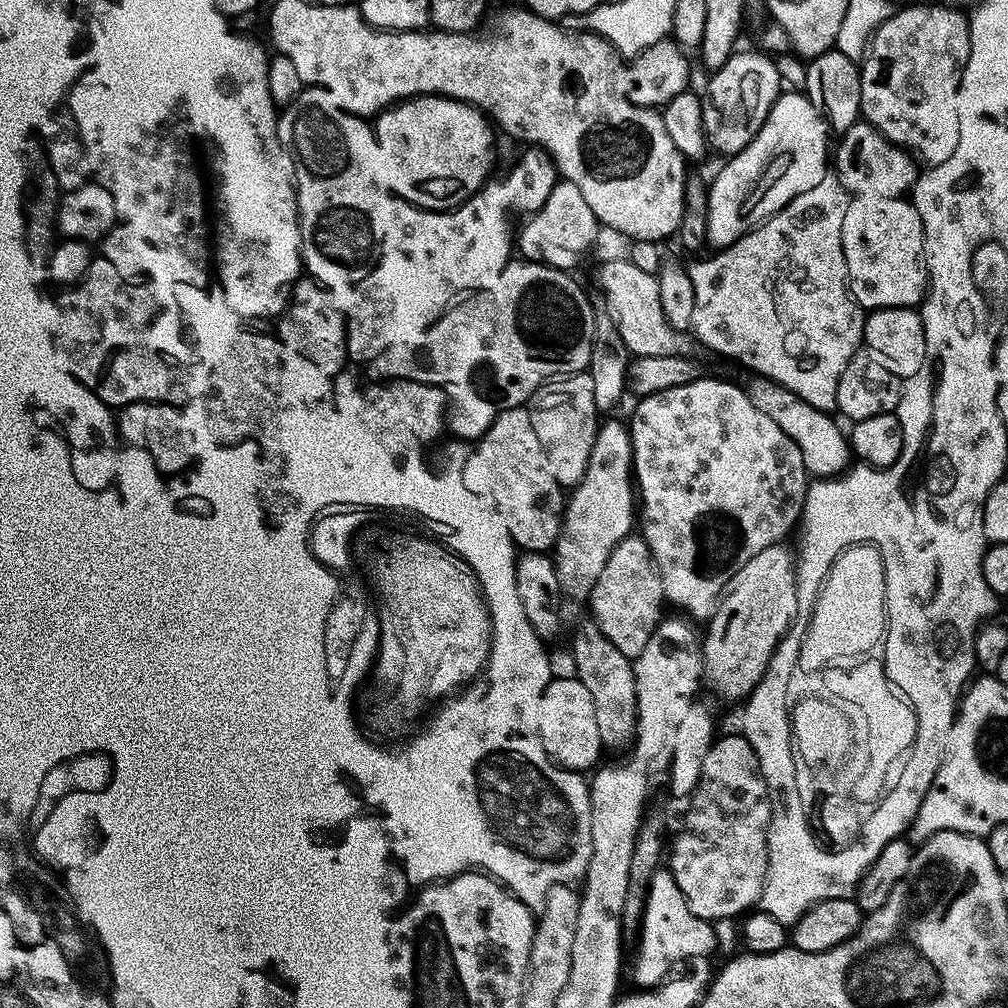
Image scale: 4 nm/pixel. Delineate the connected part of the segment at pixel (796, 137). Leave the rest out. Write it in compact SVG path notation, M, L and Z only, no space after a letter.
M781 91L766 122L756 131L756 137L742 151L735 153L740 159L740 233L743 236L769 220L775 212L781 212L798 194L818 186L829 175L826 160L830 158L830 129L821 109L803 91L800 92Z

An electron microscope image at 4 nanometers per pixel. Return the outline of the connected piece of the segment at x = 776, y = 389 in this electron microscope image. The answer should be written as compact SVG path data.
M756 376L752 379L754 380L746 386L748 397L762 414L769 415L778 426L782 427L783 432L802 451L804 468L809 475L816 478L831 478L843 473L849 467L852 458L849 441L845 431L843 434L829 413L810 406L800 396L774 383L768 377Z

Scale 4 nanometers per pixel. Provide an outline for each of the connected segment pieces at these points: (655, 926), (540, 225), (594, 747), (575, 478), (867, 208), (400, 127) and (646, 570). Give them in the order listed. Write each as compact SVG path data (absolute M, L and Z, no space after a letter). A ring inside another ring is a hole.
M658 871L651 877L651 884L648 886L648 896L644 904L643 923L640 925L638 933L638 943L640 942L640 957L636 960L636 972L640 976L653 976L654 981L660 982L671 973L671 968L679 966L683 960L688 960L691 956L708 956L712 952L712 928L713 925L707 920L700 920L690 910L684 895L678 890L678 886L672 880L671 871Z
M561 179L550 191L546 204L531 217L532 220L518 232L518 252L523 259L534 264L548 264L552 268L575 269L584 251L596 243L598 221L594 210L582 198L582 190L571 181Z
M568 674L560 680L560 689L550 686L542 698L542 710L538 720L538 730L542 746L553 764L570 772L587 773L597 767L602 745L598 736L597 716L594 715L594 701L590 691L582 686L575 675ZM551 710L556 712L552 718Z
M587 371L565 375L563 378L552 378L532 393L527 405L530 422L534 426L534 434L538 434L538 442L542 442L542 450L546 450L546 458L550 458L550 470L554 470L554 478L561 489L571 490L584 477L586 466L590 462L590 450L594 446L598 427L598 411L594 402L594 383Z
M873 192L853 195L846 206L846 218L842 218L842 254L846 258L848 290L861 308L916 308L923 301L930 283L924 257L924 227L911 199Z
M414 96L411 100L402 100L391 108L385 108L375 117L374 123L376 145L372 160L376 160L376 172L380 172L380 180L400 184L400 194L404 197L429 205L435 212L447 212L466 203L468 197L475 195L489 179L493 125L489 117L473 105L462 100L449 100L446 96Z
M629 534L625 540L618 542L618 546L614 546L586 601L587 607L592 607L590 616L596 621L598 630L617 650L631 658L638 657L642 650L647 649L652 631L662 620L660 604L664 603L660 571L640 534Z

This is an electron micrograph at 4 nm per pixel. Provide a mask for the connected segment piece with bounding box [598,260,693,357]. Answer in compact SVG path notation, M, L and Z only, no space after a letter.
M631 260L603 262L599 268L601 270L598 278L606 292L606 298L611 308L609 311L618 327L623 344L631 355L635 357L689 357L693 353L691 352L693 337L687 331L674 329L665 319L662 303L660 303L659 282L655 275L640 270Z

